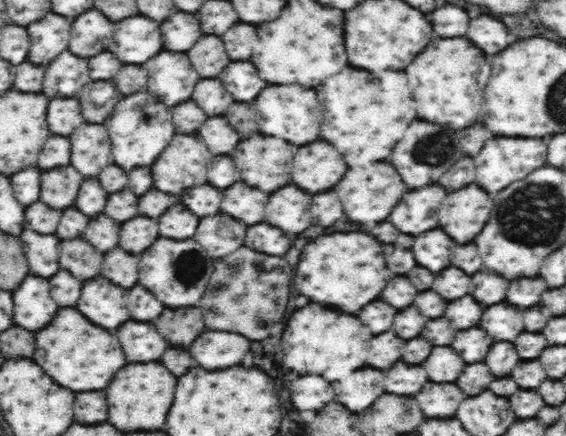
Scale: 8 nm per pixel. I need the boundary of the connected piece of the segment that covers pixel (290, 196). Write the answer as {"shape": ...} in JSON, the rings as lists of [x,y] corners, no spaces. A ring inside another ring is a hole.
{"shape":[[[282,187],[270,195],[264,219],[286,233],[302,233],[312,225],[312,197],[298,187]]]}

